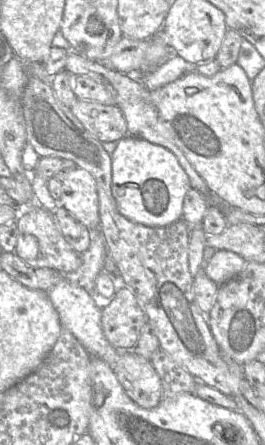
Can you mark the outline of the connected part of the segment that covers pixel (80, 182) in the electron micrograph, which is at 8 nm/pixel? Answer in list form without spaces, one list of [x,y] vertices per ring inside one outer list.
[[[77,167],[62,183],[62,207],[88,229],[100,229],[99,198],[93,176]]]

